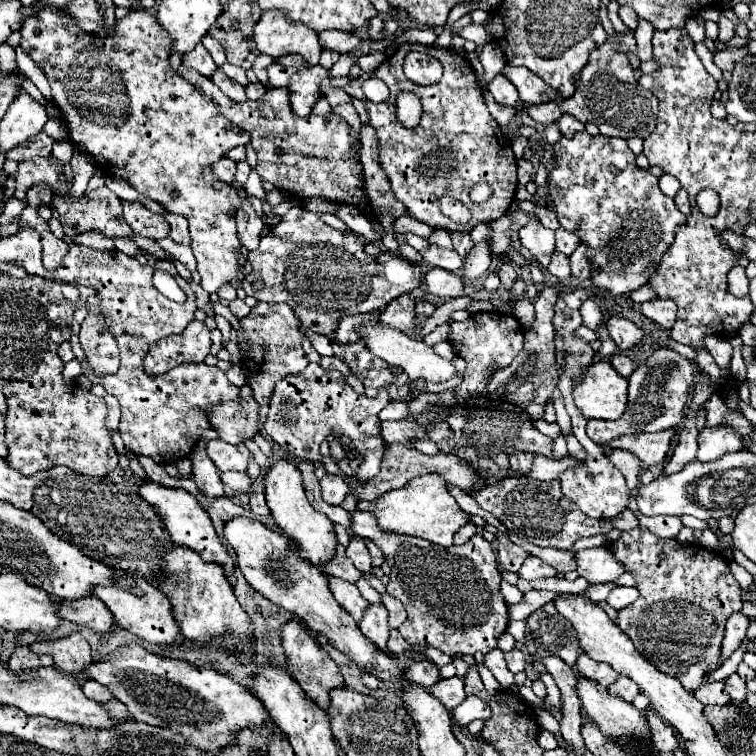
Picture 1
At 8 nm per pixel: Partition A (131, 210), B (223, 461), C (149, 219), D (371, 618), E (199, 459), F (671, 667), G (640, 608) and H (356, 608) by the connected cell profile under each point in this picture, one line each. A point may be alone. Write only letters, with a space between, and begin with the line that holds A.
A C
B
D
E
F G
H

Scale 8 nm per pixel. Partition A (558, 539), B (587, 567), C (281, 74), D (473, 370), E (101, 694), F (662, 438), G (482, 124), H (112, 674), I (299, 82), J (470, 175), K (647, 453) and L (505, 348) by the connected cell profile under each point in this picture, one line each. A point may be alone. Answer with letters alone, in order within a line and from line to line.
A
B
C
D L
E
F K
G J
H
I

